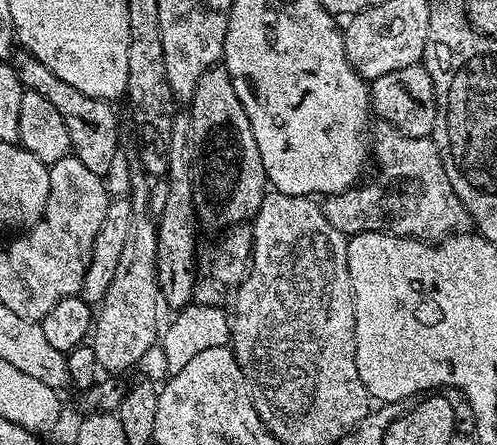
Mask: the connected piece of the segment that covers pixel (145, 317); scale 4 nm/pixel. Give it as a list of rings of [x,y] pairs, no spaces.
[[[133,167],[130,172],[128,197],[132,208],[131,223],[128,224],[127,239],[116,264],[115,275],[108,292],[99,303],[93,323],[90,345],[99,369],[118,376],[138,363],[157,345],[160,336],[158,326],[158,304],[160,293],[157,278],[157,221],[150,213],[148,198],[151,179],[141,167]]]

